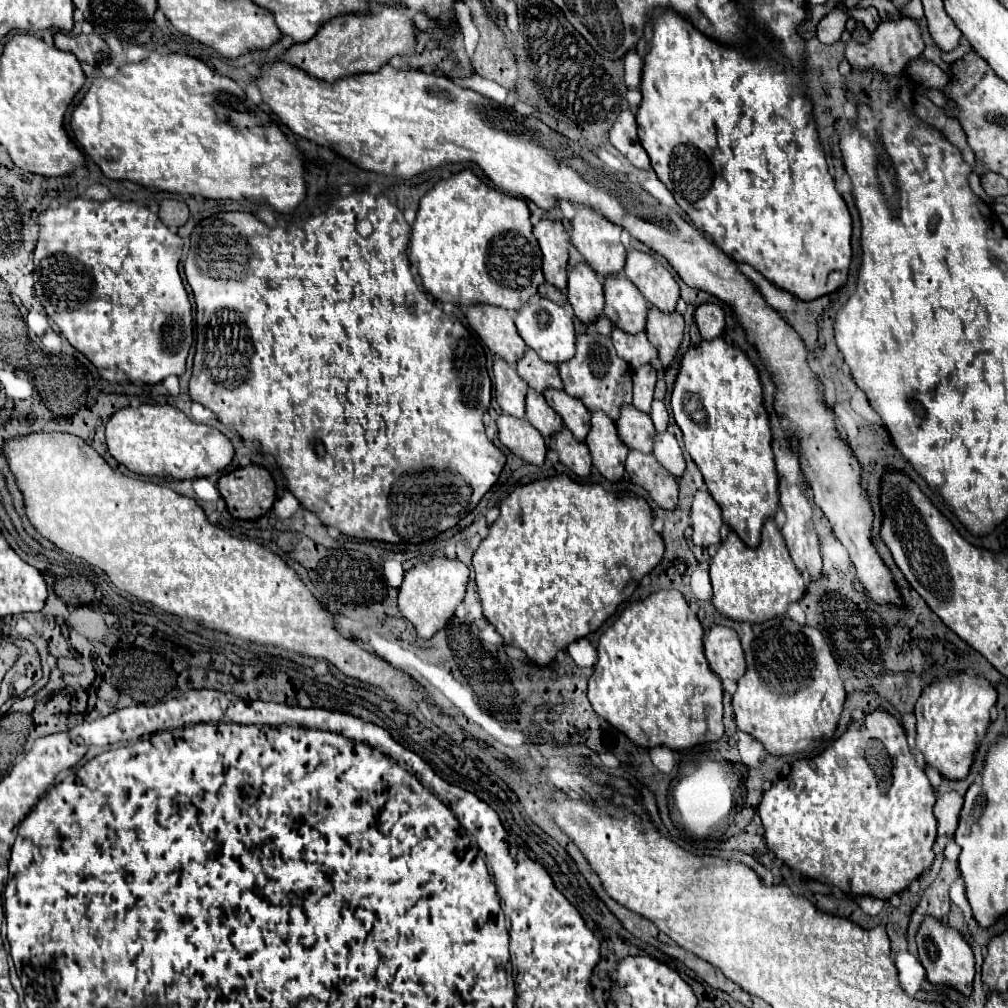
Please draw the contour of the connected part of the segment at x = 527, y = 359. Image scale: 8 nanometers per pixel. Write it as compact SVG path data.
M527 349L525 357L517 363L515 369L527 381L527 385L537 393L543 393L545 389L563 389L557 365L541 361L531 349Z

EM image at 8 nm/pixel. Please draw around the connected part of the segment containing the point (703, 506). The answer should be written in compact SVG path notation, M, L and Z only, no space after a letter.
M697 491L693 503L691 503L691 527L693 527L693 543L697 547L711 547L721 541L721 509L713 501L713 497L707 491Z

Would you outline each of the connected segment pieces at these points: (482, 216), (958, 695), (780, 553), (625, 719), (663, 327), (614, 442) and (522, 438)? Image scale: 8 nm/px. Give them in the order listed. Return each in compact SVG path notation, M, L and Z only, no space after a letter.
M463 169L447 181L439 181L421 199L411 231L409 261L419 271L423 287L437 301L451 301L455 305L485 303L507 311L519 311L533 295L537 295L539 285L545 283L541 271L541 249L533 237L527 203L519 197L487 187L469 169Z
M967 673L943 677L941 681L925 687L915 705L917 749L923 753L925 763L937 769L945 779L965 779L975 761L977 747L989 729L991 707L995 701L997 693L989 681Z
M773 521L763 527L761 545L749 549L731 531L729 537L719 543L717 553L711 559L711 583L713 583L713 605L715 609L731 621L763 623L773 617L787 613L787 607L799 601L805 593L805 579L793 565L783 535Z
M659 591L645 601L631 603L617 621L607 627L597 645L599 661L589 679L589 701L599 717L629 737L637 747L691 749L723 737L723 687L703 655L703 627L679 591Z
M649 309L649 323L647 323L647 337L649 343L657 349L659 361L663 369L669 369L675 359L679 345L683 341L683 317L675 313L657 313L657 309Z
M593 413L591 431L585 443L591 451L593 465L597 467L597 471L611 483L621 481L629 449L619 439L615 423L609 417L605 417L605 413Z
M501 415L497 419L499 427L499 441L517 457L531 465L543 465L545 461L545 441L527 419L515 419L509 415Z

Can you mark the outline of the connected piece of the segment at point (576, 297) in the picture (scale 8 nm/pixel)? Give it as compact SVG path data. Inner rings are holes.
M579 263L569 271L567 297L575 317L589 325L595 323L603 313L603 283L587 263Z

